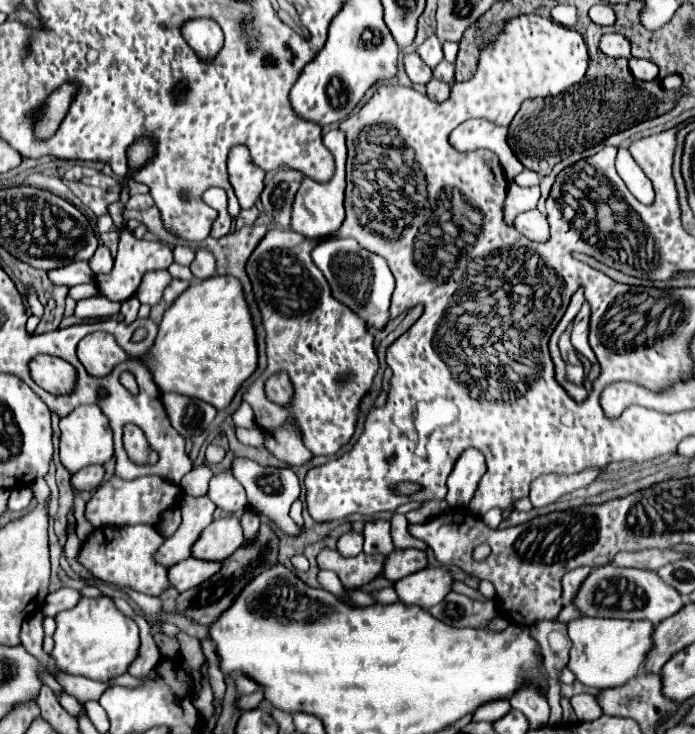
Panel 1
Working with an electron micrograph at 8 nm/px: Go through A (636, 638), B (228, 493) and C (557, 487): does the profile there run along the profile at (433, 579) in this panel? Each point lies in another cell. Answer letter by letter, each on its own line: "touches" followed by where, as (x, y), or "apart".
A: apart
B: apart
C: apart

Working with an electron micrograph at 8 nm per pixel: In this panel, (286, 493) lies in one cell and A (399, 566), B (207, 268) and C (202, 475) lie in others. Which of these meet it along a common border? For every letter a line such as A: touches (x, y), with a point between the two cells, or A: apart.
A: apart
B: apart
C: apart

